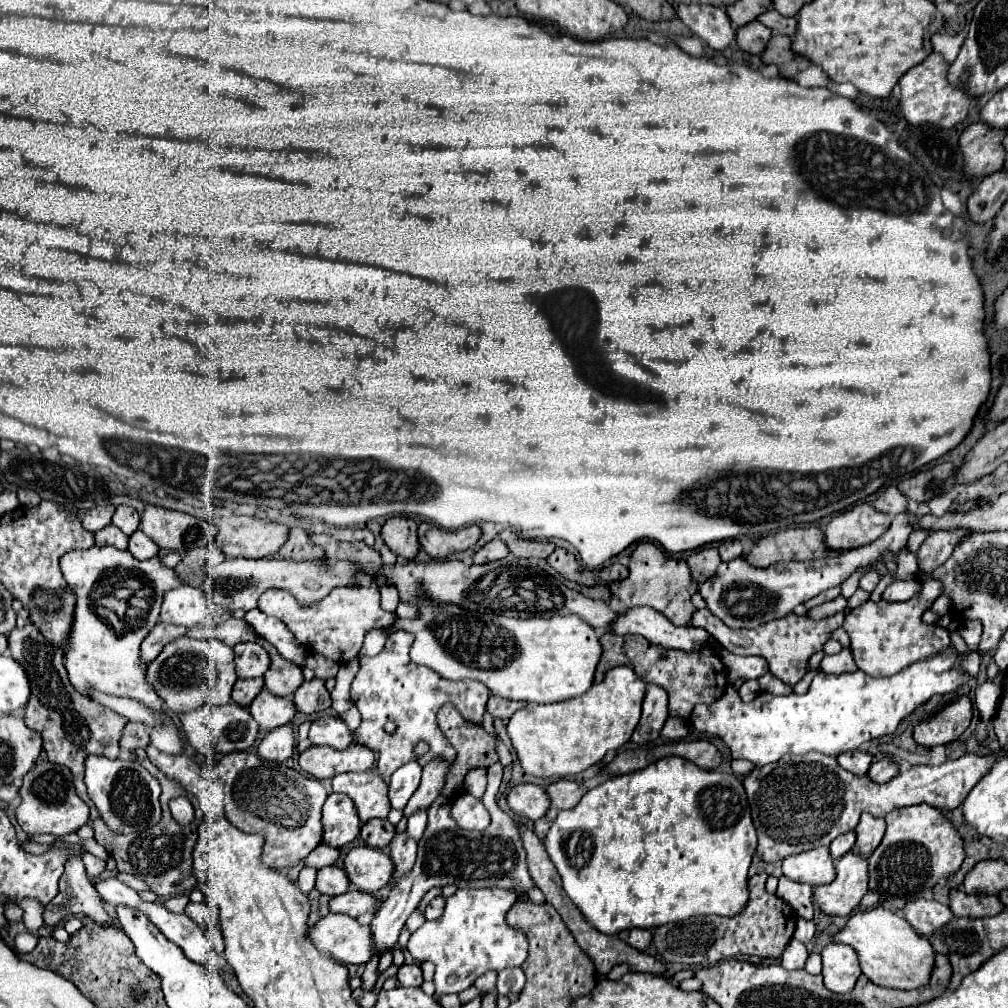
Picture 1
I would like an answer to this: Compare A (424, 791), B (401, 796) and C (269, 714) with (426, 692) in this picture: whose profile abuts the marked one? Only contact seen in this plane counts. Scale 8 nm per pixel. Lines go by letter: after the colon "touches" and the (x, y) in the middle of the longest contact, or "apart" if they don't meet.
A: touches (437, 756)
B: touches (403, 766)
C: apart

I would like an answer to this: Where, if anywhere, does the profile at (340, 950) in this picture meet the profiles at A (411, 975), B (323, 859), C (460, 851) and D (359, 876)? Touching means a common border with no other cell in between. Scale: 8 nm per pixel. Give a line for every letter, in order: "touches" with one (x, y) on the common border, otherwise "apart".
A: apart
B: apart
C: touches (372, 937)
D: apart

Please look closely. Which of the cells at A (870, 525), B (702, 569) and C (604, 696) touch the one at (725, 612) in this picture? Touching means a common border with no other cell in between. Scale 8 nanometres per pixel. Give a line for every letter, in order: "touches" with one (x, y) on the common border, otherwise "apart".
A: touches (867, 543)
B: touches (713, 575)
C: apart

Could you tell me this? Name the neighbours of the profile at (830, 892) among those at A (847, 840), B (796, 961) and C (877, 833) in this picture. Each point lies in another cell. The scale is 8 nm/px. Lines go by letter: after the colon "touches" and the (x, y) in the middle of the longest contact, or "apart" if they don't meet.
A: touches (843, 855)
B: apart
C: touches (858, 854)

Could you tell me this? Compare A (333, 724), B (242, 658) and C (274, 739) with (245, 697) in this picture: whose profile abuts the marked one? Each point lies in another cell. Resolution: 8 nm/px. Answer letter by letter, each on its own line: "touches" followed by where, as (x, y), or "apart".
A: apart
B: touches (250, 678)
C: apart

